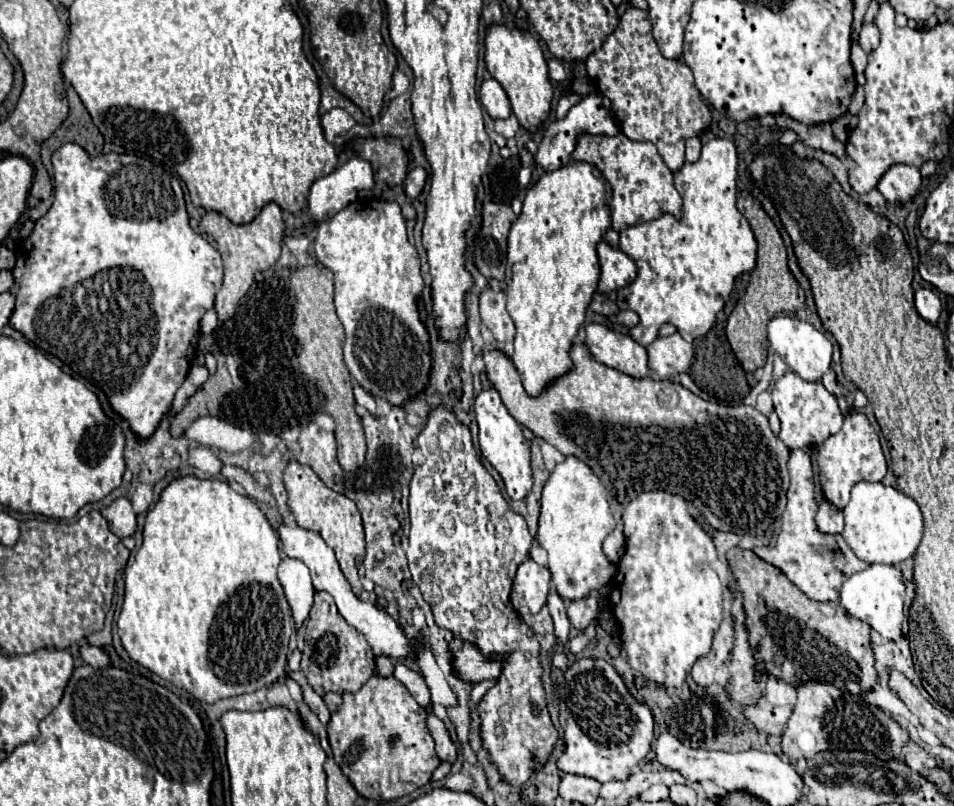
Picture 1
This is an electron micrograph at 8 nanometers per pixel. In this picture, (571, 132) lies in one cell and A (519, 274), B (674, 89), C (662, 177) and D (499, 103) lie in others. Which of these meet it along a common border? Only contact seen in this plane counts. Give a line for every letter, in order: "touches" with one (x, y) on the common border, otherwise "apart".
A: touches (558, 167)
B: touches (615, 120)
C: touches (590, 136)
D: apart

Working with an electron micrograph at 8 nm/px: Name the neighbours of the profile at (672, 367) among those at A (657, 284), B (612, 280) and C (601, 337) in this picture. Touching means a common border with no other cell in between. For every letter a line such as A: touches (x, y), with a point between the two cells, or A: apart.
A: touches (683, 338)
B: apart
C: touches (647, 361)

